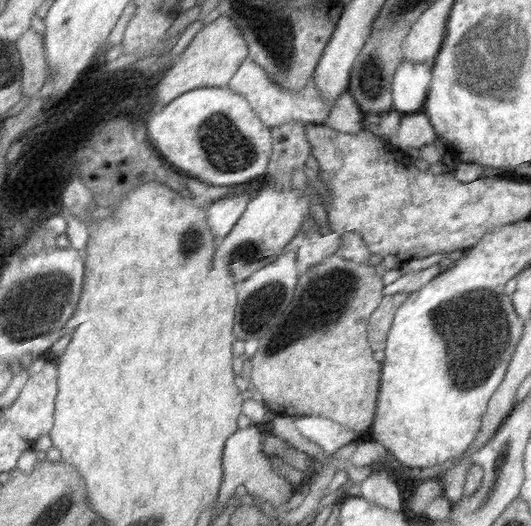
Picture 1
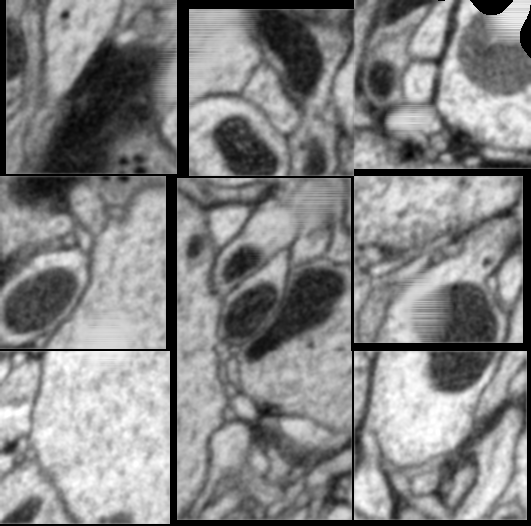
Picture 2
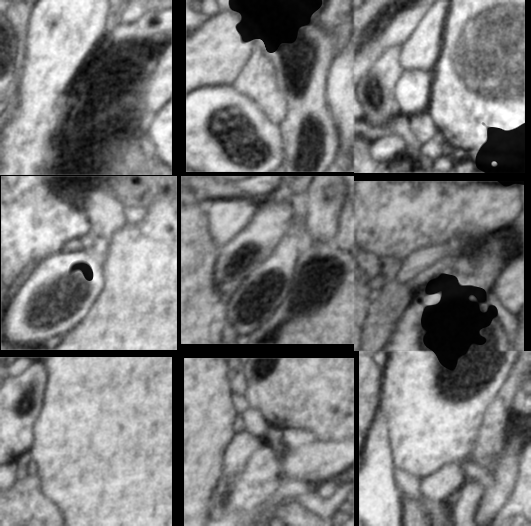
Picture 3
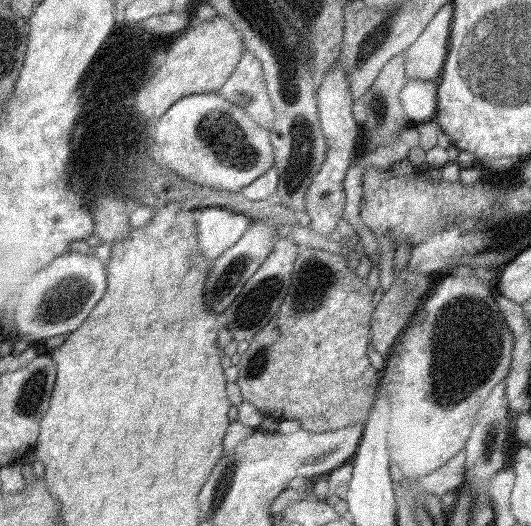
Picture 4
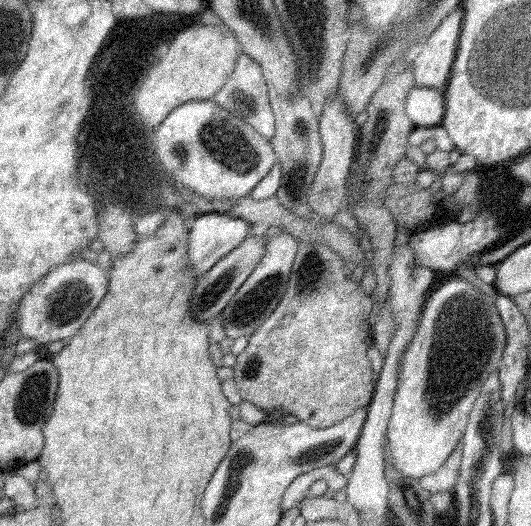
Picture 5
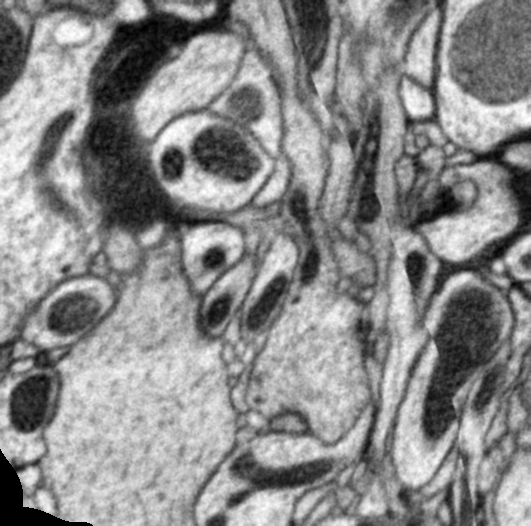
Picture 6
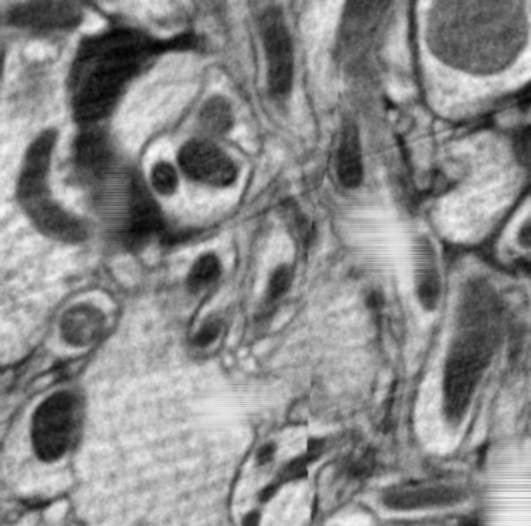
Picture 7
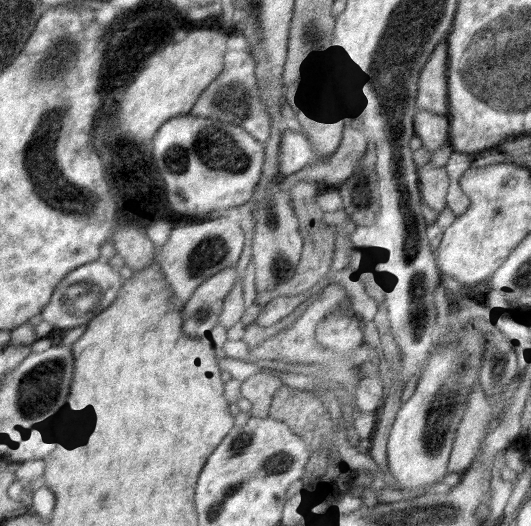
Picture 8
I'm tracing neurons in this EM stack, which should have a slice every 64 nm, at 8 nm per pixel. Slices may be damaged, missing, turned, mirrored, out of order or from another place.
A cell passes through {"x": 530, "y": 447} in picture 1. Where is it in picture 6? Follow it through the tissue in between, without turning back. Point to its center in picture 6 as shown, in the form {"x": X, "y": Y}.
{"x": 529, "y": 500}

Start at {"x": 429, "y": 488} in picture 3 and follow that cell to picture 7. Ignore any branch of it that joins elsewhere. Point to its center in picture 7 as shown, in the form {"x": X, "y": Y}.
{"x": 477, "y": 439}

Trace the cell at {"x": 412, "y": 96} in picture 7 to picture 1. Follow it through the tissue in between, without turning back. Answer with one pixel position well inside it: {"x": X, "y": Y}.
{"x": 412, "y": 82}

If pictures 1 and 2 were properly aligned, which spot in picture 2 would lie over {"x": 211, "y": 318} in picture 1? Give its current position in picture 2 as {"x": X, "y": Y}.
{"x": 193, "y": 326}

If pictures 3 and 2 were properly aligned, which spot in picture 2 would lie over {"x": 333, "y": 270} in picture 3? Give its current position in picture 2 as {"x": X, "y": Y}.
{"x": 325, "y": 279}

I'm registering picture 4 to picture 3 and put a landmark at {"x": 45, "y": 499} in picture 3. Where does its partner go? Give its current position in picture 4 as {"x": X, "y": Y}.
{"x": 50, "y": 493}

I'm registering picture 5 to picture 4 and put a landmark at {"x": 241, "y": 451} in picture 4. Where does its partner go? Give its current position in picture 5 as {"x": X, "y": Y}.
{"x": 245, "y": 450}

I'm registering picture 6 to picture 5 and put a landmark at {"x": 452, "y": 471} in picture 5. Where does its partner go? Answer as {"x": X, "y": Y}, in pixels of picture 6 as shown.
{"x": 447, "y": 477}

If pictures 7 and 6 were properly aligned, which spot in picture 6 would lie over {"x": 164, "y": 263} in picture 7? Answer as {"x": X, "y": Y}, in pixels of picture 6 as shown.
{"x": 169, "y": 251}

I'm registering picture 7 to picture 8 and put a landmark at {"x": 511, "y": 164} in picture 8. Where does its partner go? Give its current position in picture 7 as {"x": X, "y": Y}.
{"x": 496, "y": 126}

